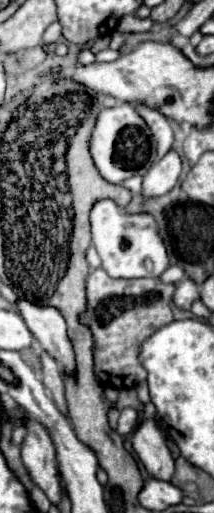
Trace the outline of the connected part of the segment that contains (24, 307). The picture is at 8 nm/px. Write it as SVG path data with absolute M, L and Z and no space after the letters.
M19 300L17 306L27 328L41 344L41 348L51 358L55 358L65 376L75 376L75 354L67 336L67 324L63 316L55 308L39 308L25 300Z

